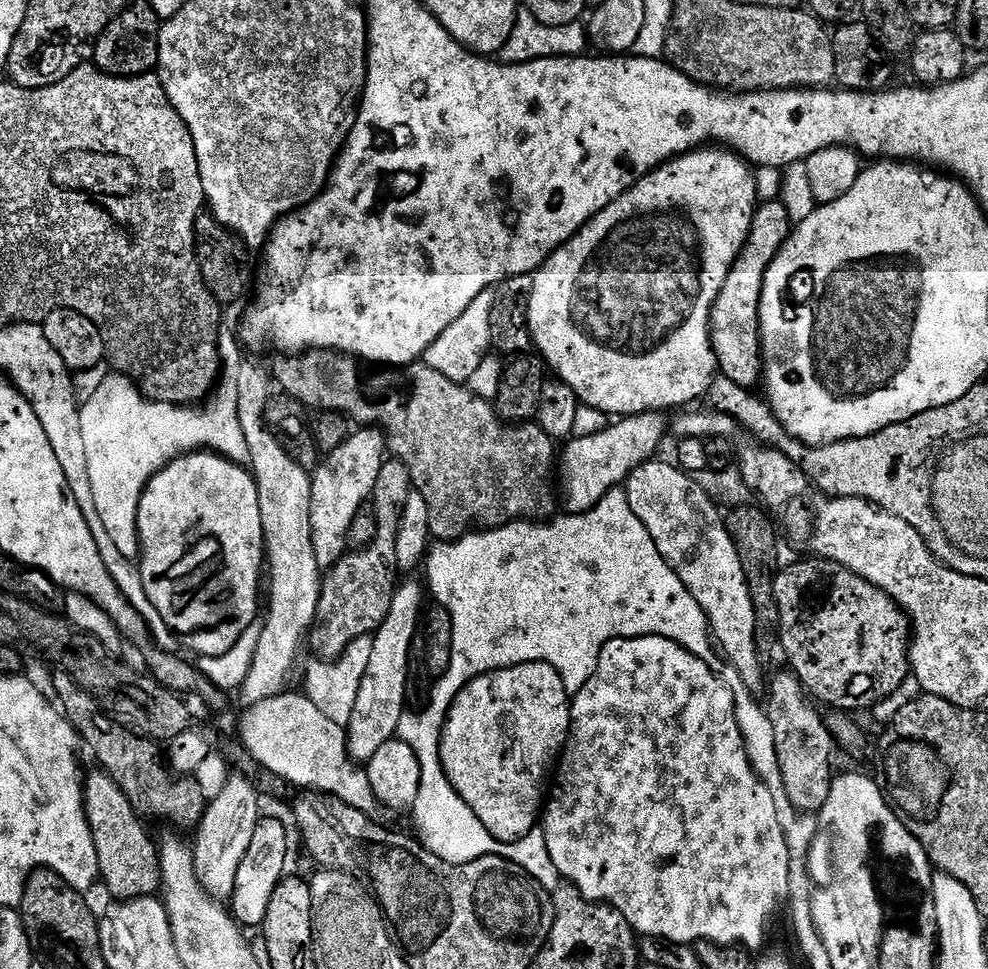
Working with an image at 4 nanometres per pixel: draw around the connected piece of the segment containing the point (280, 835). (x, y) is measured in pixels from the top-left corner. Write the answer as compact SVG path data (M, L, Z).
M261 819L254 831L254 838L250 841L250 848L246 850L238 868L234 881L234 890L230 899L230 915L237 924L245 929L259 929L266 918L266 910L270 910L270 898L274 898L274 890L286 875L288 864L288 832L280 820Z

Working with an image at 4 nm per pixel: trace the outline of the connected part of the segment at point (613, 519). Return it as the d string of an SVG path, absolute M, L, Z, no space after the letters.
M623 487L613 488L606 498L602 498L602 502L580 516L560 514L551 522L513 522L491 530L473 530L458 540L433 543L426 557L427 568L427 591L436 595L435 603L446 609L452 619L452 657L444 675L433 683L424 708L406 710L399 719L396 736L406 742L414 754L418 754L420 785L414 815L424 847L446 862L465 864L499 853L502 848L500 841L489 834L474 810L470 810L470 806L466 806L456 793L440 760L441 734L447 714L456 695L471 680L487 672L497 672L500 668L540 660L543 664L554 666L566 690L575 694L586 686L598 666L602 650L611 640L661 636L683 644L689 650L701 650L710 644L710 629L702 606L694 602L690 590L682 586L678 574L674 574L662 554L658 554L658 546L654 538L650 538L650 530L638 522L638 514L630 508L628 494Z

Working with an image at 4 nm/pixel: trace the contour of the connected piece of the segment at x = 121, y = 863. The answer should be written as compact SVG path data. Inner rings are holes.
M103 770L87 773L84 780L84 813L98 854L100 880L116 902L156 896L161 891L160 854L157 841L148 837L145 821L134 814L126 795Z

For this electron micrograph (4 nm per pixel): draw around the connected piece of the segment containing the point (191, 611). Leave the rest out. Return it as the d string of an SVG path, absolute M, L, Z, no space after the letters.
M207 450L188 452L170 461L142 494L138 506L138 534L138 567L151 611L164 619L166 627L184 636L185 646L197 657L226 654L243 632L257 623L256 611L262 608L266 549L262 510L258 510L258 486L251 471L245 465L233 464Z

